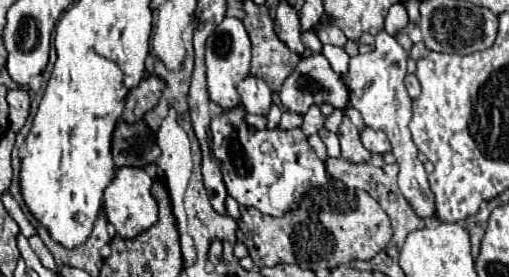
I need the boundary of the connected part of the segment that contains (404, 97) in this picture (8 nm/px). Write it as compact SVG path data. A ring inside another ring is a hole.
M380 31L376 35L376 49L366 55L356 55L350 59L350 73L348 73L348 91L350 103L360 111L364 123L372 129L380 129L388 135L392 143L392 155L400 165L398 173L398 187L402 195L410 201L416 215L426 219L434 217L434 195L428 187L428 177L424 165L418 161L418 149L410 137L410 117L412 117L412 99L406 93L404 77L406 77L406 59L408 53L398 45L398 41Z

